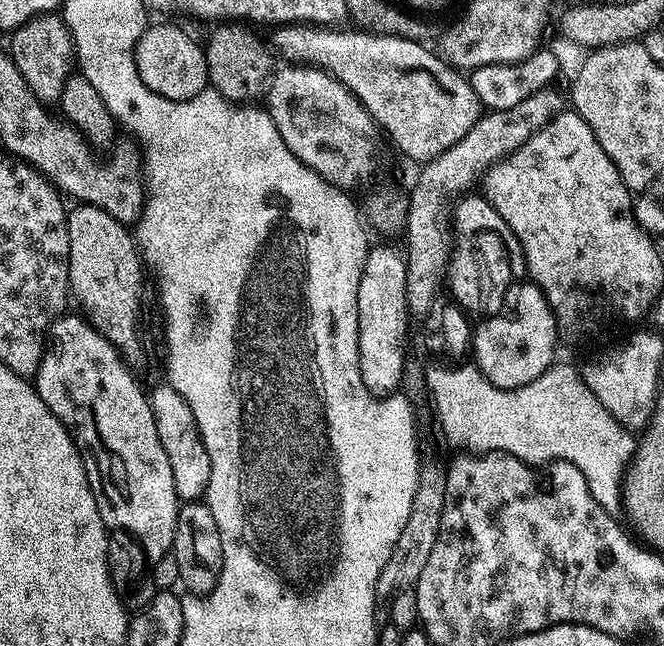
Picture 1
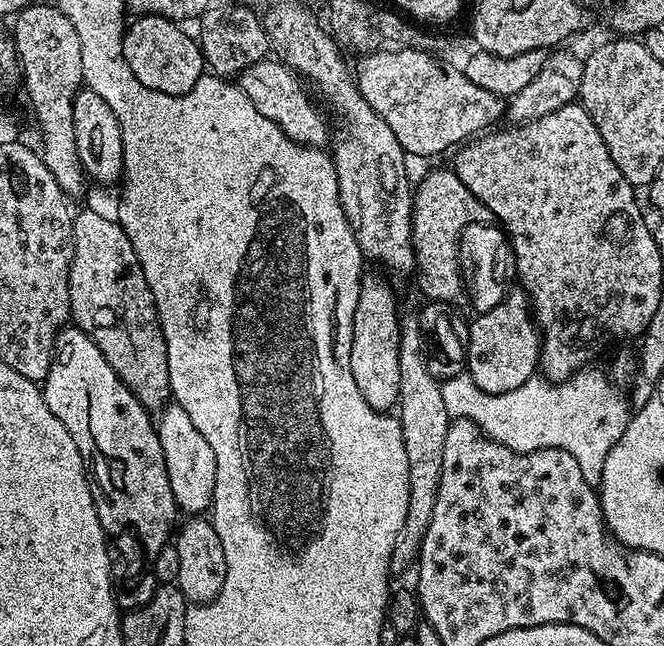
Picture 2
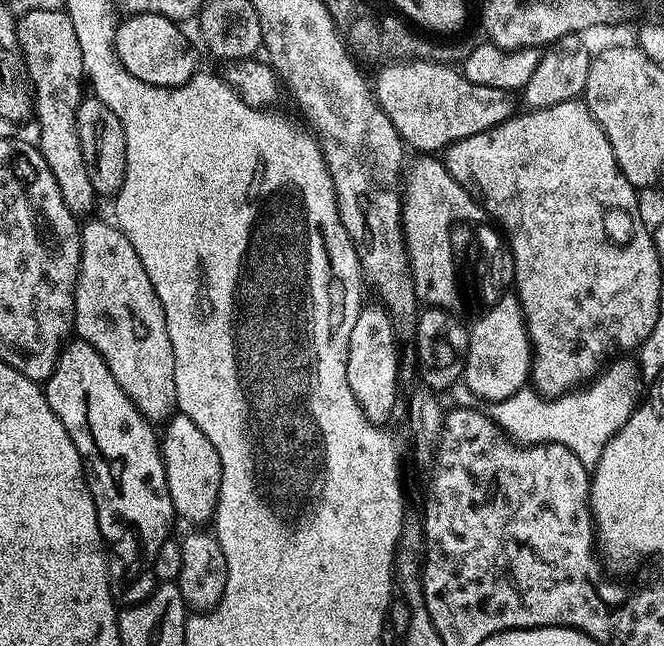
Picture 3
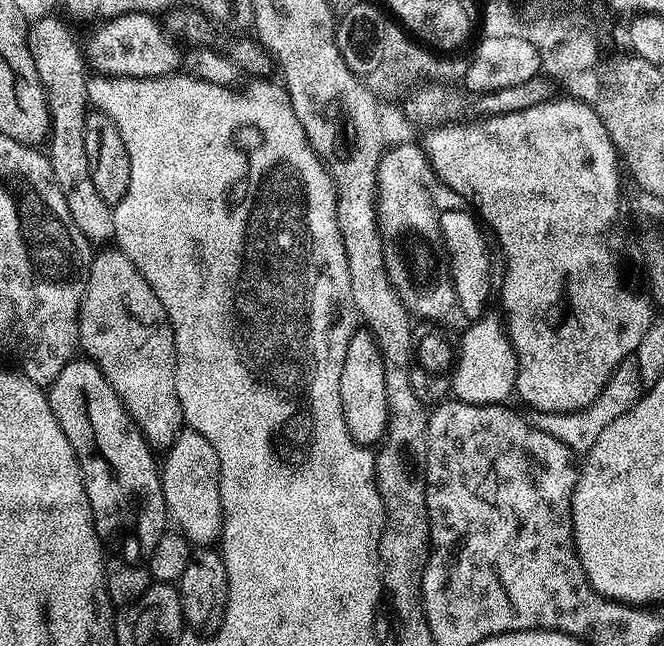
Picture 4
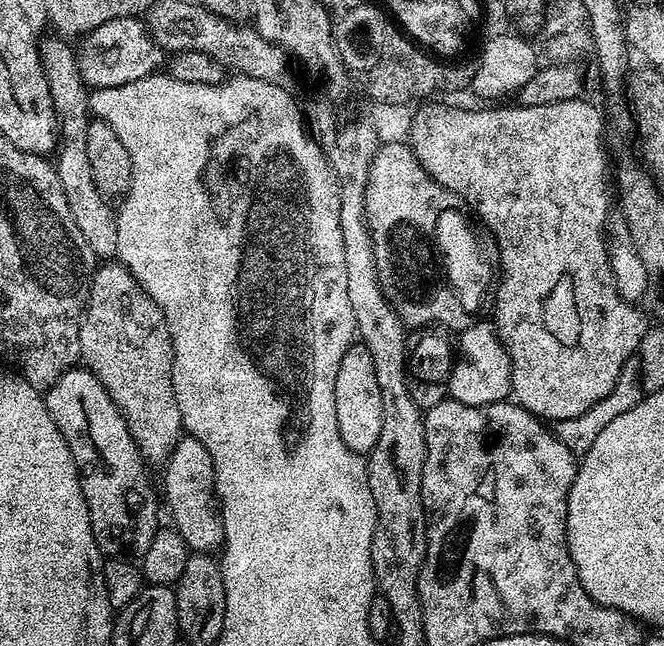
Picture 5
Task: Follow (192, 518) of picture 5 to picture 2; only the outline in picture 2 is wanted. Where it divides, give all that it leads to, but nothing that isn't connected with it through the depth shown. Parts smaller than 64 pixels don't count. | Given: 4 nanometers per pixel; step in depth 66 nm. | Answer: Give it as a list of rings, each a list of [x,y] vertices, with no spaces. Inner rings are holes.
[[[175,402],[165,404],[159,416],[156,433],[162,446],[166,474],[170,478],[170,490],[176,499],[177,509],[181,513],[188,512],[184,514],[207,513],[212,506],[216,485],[214,450],[210,450],[210,442],[206,442],[206,438],[198,434],[198,426],[190,422],[190,414],[186,414],[186,410],[182,410],[180,404]]]

